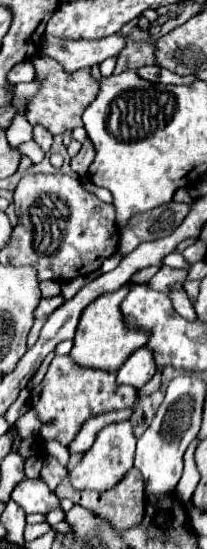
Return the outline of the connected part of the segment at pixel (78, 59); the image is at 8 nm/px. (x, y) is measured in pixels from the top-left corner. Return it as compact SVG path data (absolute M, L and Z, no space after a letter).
M43 36L41 52L57 60L67 74L75 70L89 68L97 62L103 62L109 56L117 56L119 50L125 46L123 36L107 36L101 40L63 40L53 36Z

